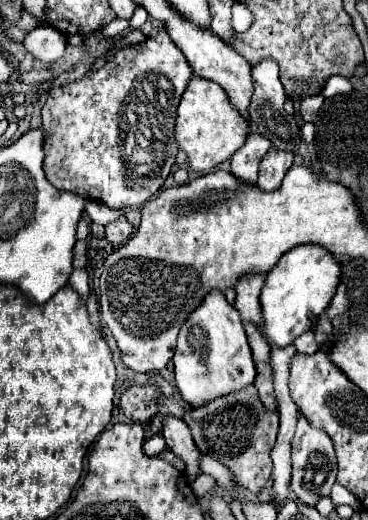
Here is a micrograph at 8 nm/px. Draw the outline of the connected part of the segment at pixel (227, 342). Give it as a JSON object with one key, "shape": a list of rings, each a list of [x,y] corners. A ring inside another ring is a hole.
{"shape":[[[213,289],[213,293],[205,295],[205,301],[201,301],[201,305],[187,317],[177,337],[173,363],[177,389],[191,407],[205,405],[215,397],[229,395],[253,383],[255,363],[241,317],[237,309],[225,301],[221,291]]]}

